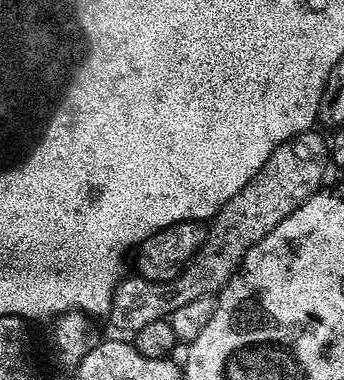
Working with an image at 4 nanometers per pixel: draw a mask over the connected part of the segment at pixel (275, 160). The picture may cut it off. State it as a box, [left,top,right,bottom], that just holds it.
[107,130,325,334]

